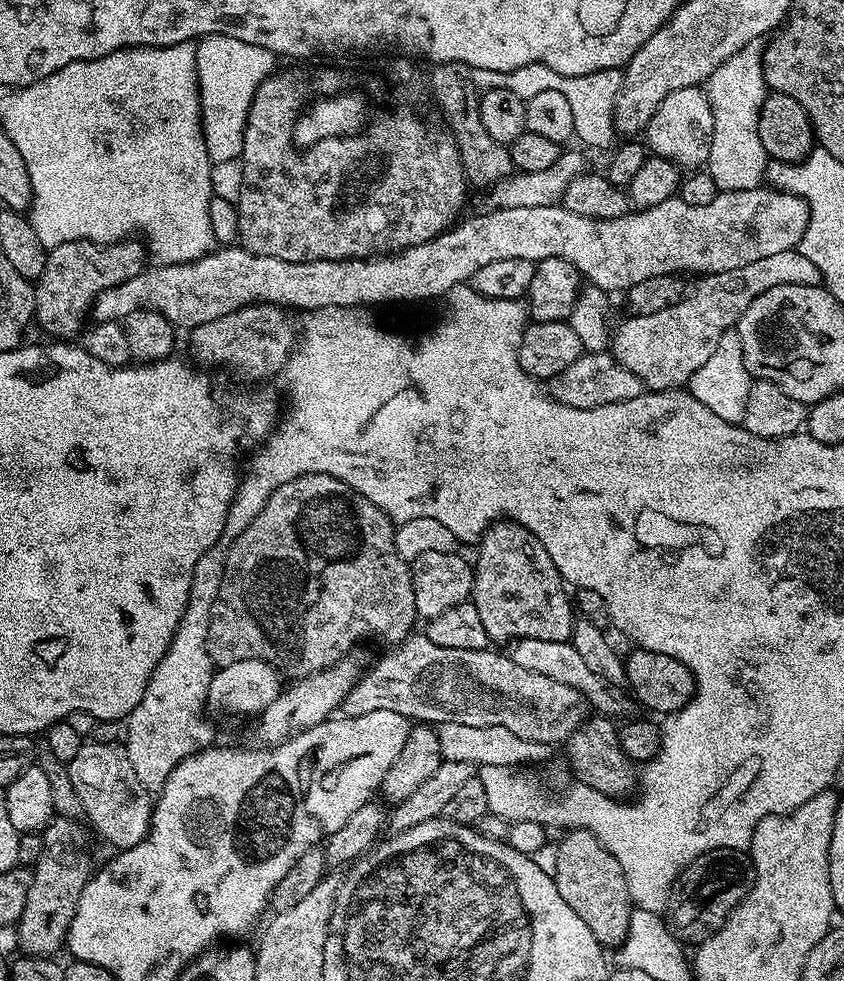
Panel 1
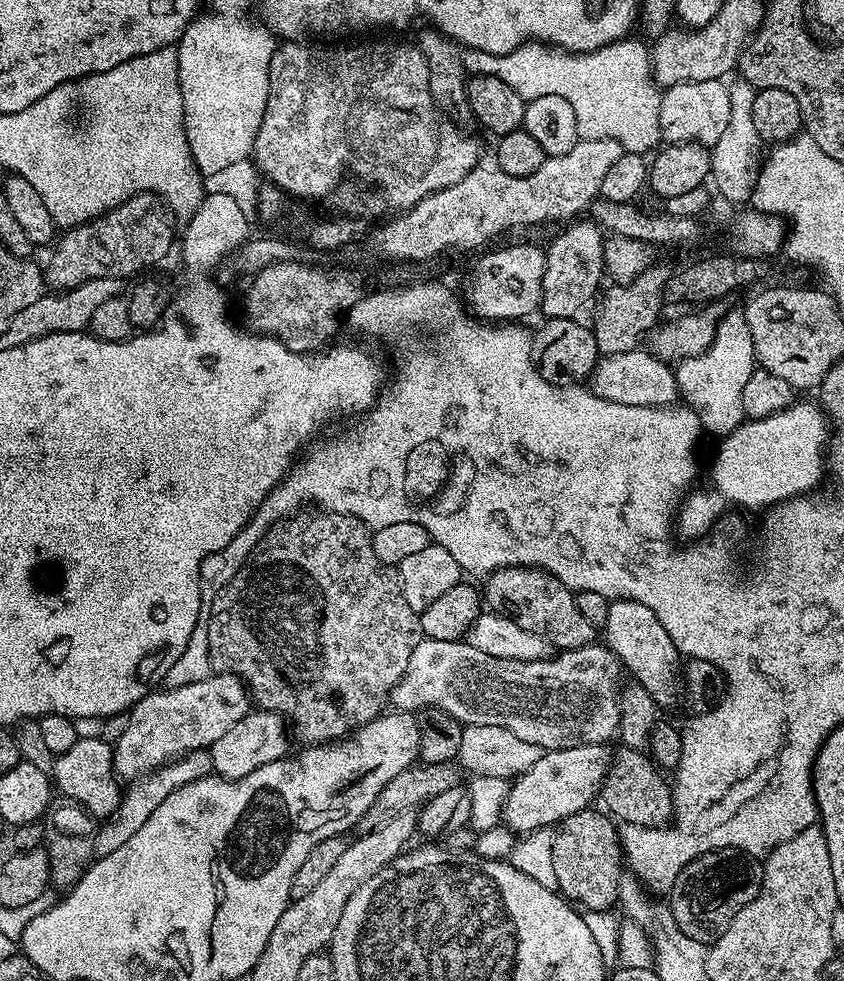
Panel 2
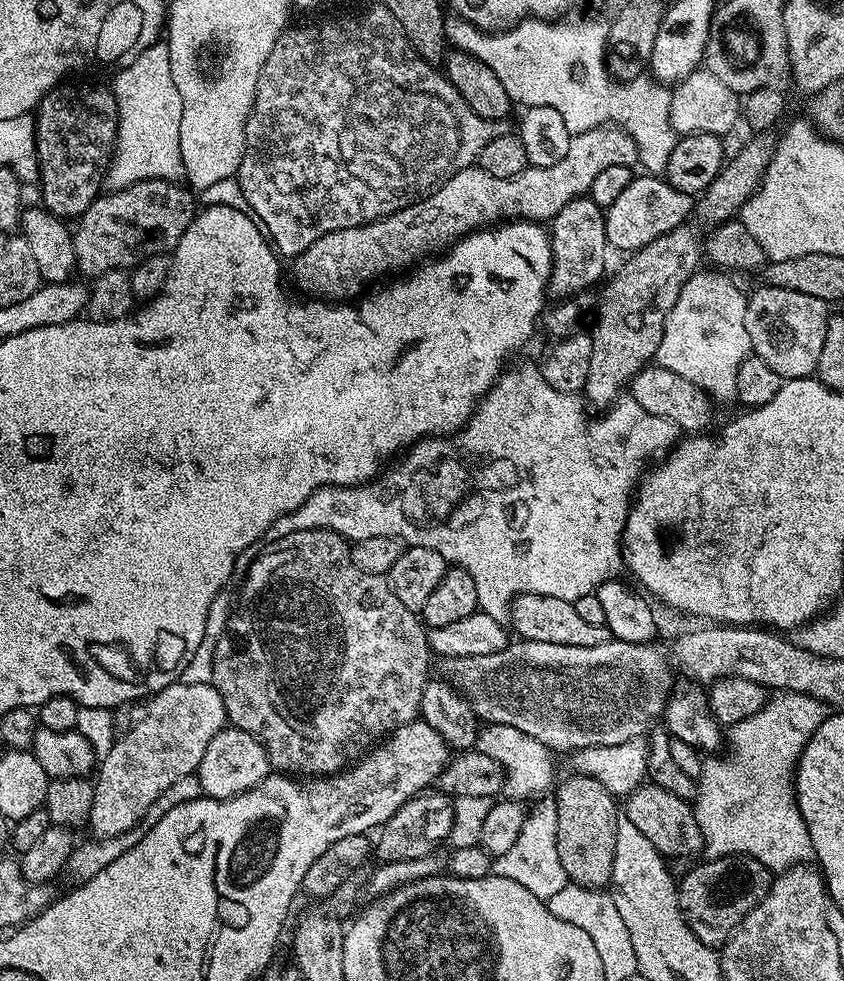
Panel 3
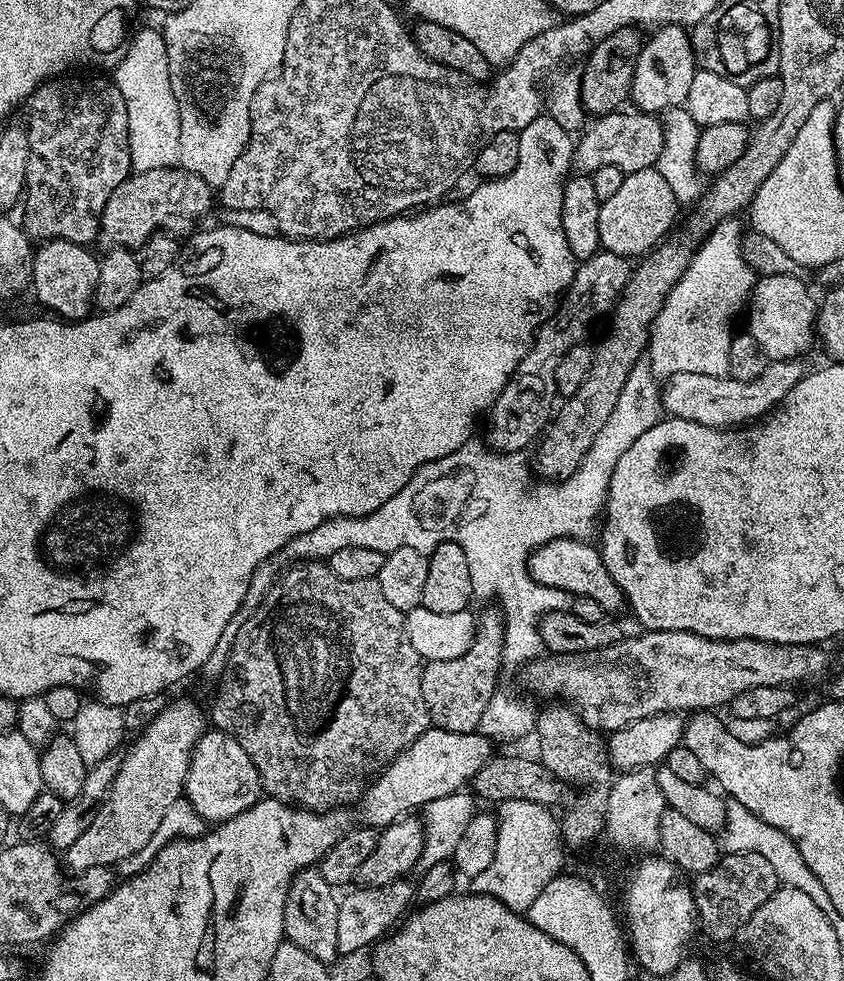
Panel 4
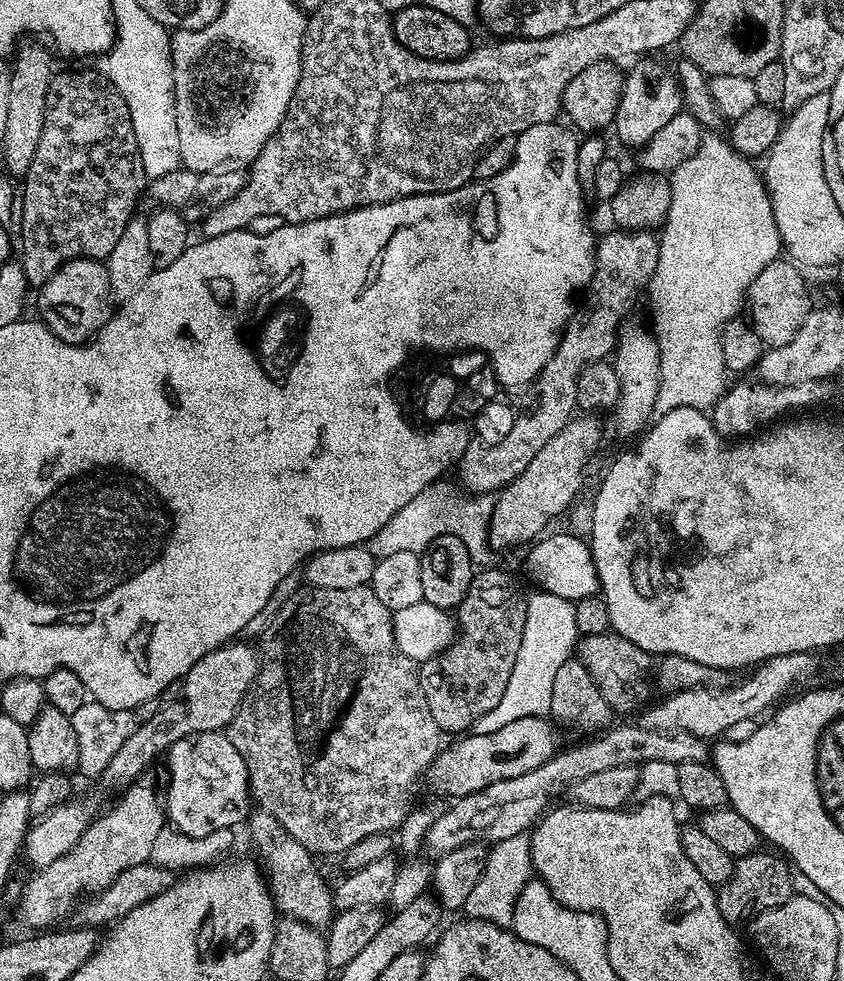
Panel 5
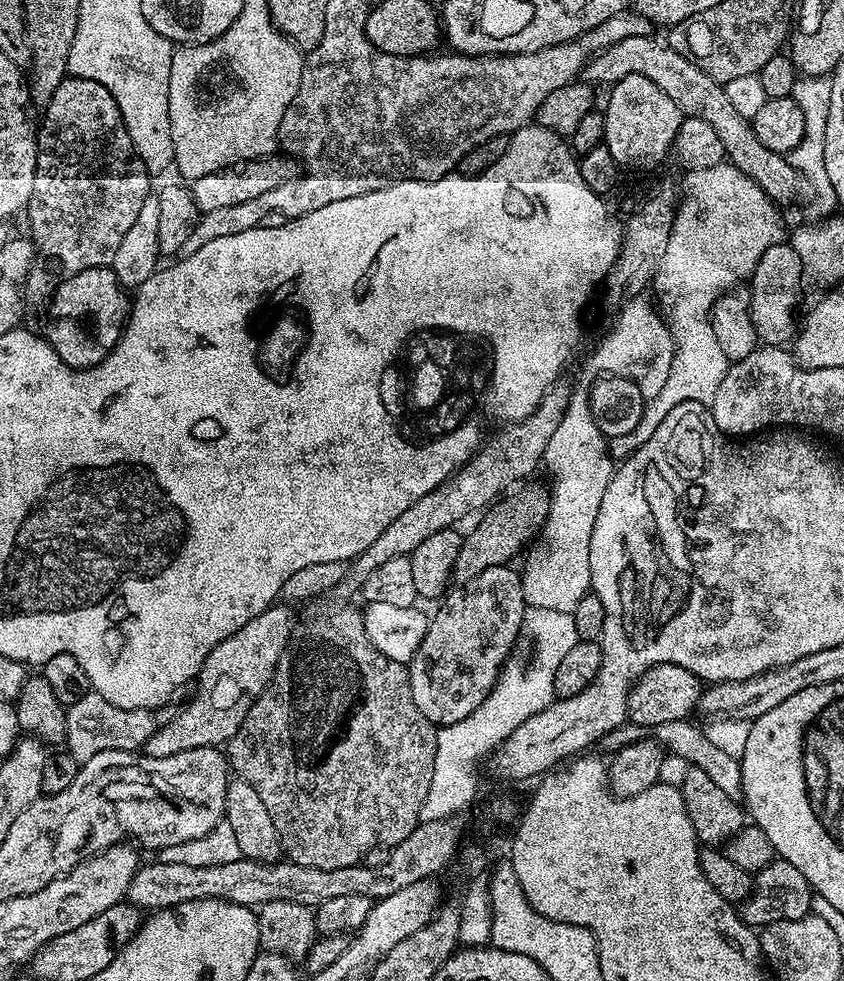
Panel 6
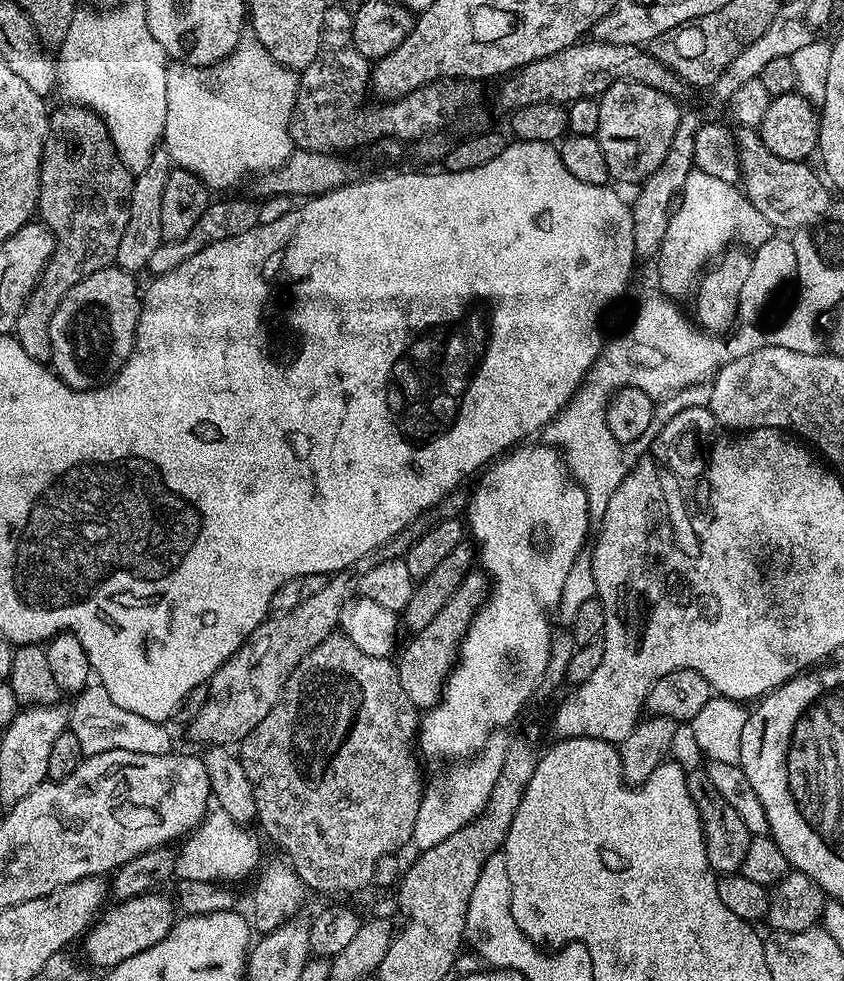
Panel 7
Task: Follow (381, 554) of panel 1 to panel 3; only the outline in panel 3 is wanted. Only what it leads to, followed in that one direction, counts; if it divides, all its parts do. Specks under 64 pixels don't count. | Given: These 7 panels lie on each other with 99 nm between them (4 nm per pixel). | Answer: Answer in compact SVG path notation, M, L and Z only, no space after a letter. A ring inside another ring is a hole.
M311 528L310 530L302 530L301 532L291 532L288 536L283 537L279 541L278 546L273 552L264 552L252 565L248 568L248 577L244 580L244 585L240 588L240 605L232 612L232 617L224 624L224 633L216 636L216 645L214 646L214 654L212 655L212 663L210 669L210 683L218 690L218 694L222 694L222 702L226 706L226 714L228 715L227 723L238 730L246 730L246 734L250 734L253 738L262 744L268 751L268 763L277 773L291 774L296 778L319 778L322 776L330 776L334 772L339 772L345 766L351 765L360 759L365 752L369 751L373 746L381 743L385 738L392 735L396 729L401 728L403 724L417 719L420 716L420 703L422 702L422 690L424 685L428 683L430 676L428 672L428 656L430 657L430 649L428 647L429 629L426 627L423 619L417 613L411 612L406 606L402 606L402 602L398 602L398 594L394 594L392 585L388 583L383 575L378 573L368 573L360 569L352 560L352 550L349 541L339 536L336 532L331 532L325 528Z

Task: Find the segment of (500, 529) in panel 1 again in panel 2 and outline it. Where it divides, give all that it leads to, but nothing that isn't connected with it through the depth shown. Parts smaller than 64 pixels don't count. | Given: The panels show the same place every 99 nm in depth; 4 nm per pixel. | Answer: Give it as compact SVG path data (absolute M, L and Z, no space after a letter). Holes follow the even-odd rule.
M499 568L487 577L485 584L488 585L483 585L482 596L491 611L518 622L518 626L522 626L522 630L530 630L530 634L542 634L542 638L551 642L553 649L584 648L597 639L597 629L592 628L578 611L578 602L571 587L540 568Z

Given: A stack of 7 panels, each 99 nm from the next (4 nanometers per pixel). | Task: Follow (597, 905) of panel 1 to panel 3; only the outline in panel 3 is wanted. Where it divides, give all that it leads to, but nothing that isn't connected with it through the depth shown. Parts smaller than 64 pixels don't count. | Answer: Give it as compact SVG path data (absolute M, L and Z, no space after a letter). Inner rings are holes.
M571 774L564 781L555 785L558 832L558 861L562 862L562 870L567 879L580 887L603 889L611 881L614 860L614 838L616 837L616 821L618 819L618 800L606 790L600 782L589 776Z

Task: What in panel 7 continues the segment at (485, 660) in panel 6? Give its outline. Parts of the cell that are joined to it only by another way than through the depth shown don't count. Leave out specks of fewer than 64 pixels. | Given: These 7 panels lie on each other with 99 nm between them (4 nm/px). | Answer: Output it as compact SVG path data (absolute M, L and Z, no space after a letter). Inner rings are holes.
M480 570L469 571L460 584L460 589L448 599L442 610L438 610L438 614L434 614L434 622L430 622L430 626L426 626L421 632L415 633L411 637L412 641L405 646L396 669L402 682L402 690L406 690L406 698L410 698L410 702L417 709L427 710L439 701L440 694L444 691L444 681L456 662L460 641L472 625L480 605L487 601L489 591L489 577Z

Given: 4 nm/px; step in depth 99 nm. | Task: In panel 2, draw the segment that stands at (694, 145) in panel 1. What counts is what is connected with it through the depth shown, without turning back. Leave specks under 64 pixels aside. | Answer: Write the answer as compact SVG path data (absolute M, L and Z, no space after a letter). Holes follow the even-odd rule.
M724 80L706 82L682 82L673 88L663 89L660 98L660 135L668 144L702 144L711 146L722 138L722 133L730 123L729 85Z

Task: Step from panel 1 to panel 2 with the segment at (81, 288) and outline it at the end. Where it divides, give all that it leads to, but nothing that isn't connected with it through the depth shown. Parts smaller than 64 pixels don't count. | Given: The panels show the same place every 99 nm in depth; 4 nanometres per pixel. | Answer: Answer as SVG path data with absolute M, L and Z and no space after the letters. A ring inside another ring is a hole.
M139 192L126 202L119 204L117 208L111 208L106 214L102 214L96 220L88 220L79 224L76 228L69 228L55 241L51 249L52 257L48 260L48 268L43 269L47 287L52 290L63 290L82 286L82 282L90 282L94 278L103 276L123 277L123 272L140 272L152 270L159 260L168 256L172 248L172 239L177 239L178 228L174 225L174 217L167 204L152 192Z

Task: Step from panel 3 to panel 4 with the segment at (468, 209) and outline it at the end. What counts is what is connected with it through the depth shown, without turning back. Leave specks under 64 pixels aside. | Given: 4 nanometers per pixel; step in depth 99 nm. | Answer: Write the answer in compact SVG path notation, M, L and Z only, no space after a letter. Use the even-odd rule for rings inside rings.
M617 110L607 112L605 116L597 116L591 121L592 125L589 123L583 129L582 135L574 144L574 164L581 173L591 174L602 170L602 166L618 166L618 170L626 174L655 168L664 145L663 123L647 112L628 111Z

